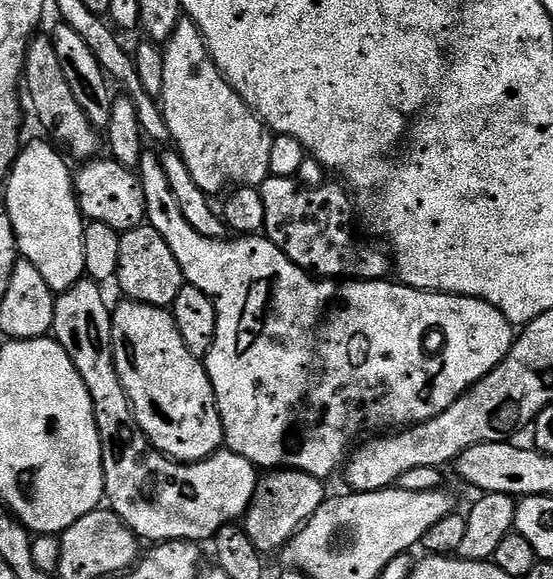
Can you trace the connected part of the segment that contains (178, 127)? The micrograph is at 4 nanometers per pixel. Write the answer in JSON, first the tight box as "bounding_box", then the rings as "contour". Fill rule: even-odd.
{"bounding_box":[160,18,274,194],"contour":[[[189,18],[179,20],[176,30],[172,30],[170,39],[165,41],[163,56],[164,84],[160,97],[162,116],[170,131],[173,147],[184,158],[184,166],[188,166],[188,174],[200,190],[207,194],[225,193],[231,186],[258,188],[270,175],[268,170],[268,154],[272,151],[274,136],[266,123],[257,116],[232,90],[232,86],[220,74],[216,62],[210,56],[208,46],[196,26]]]}

